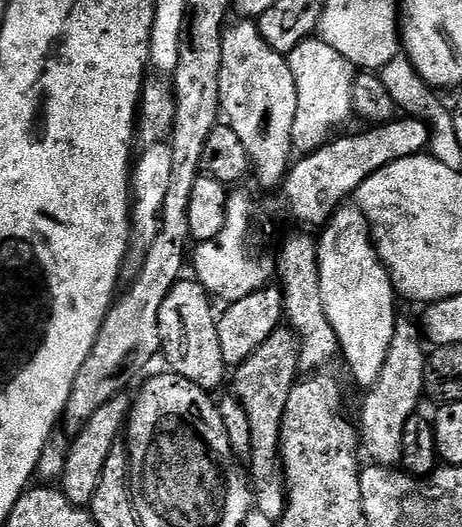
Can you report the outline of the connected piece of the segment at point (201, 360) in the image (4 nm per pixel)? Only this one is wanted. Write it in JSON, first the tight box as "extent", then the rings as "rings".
{"extent":[160,277,228,393],"rings":[[[193,277],[179,279],[168,297],[164,297],[164,305],[160,305],[161,354],[170,362],[169,370],[211,393],[217,392],[217,387],[228,379],[224,353],[220,353],[220,333],[213,305],[210,294]]]}

